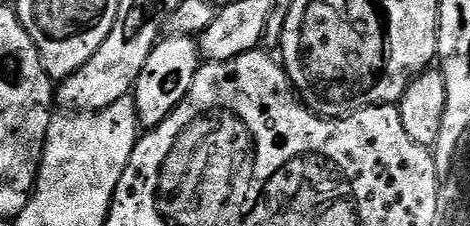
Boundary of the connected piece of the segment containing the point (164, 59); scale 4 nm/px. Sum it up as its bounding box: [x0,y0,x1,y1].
[132,36,200,129]

